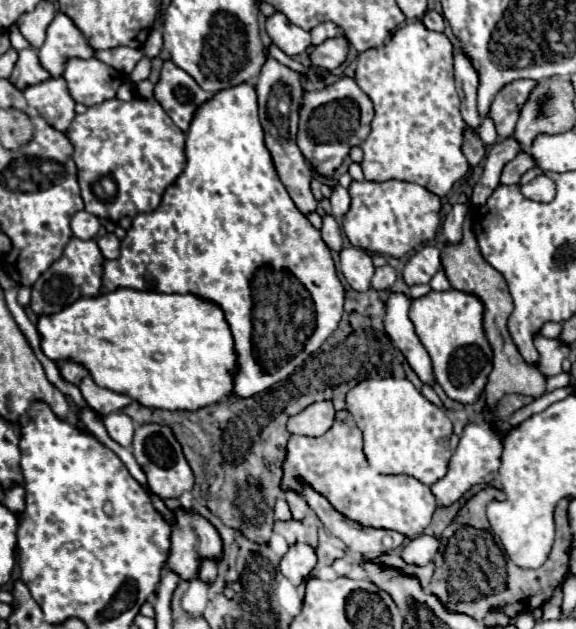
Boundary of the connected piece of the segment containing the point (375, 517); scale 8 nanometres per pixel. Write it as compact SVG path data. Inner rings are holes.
M348 410L336 412L334 426L318 436L290 436L288 456L284 462L284 488L298 490L298 478L304 478L316 492L320 492L338 512L362 526L388 528L416 538L430 524L438 506L430 486L412 476L384 476L376 474L362 452L362 434Z

